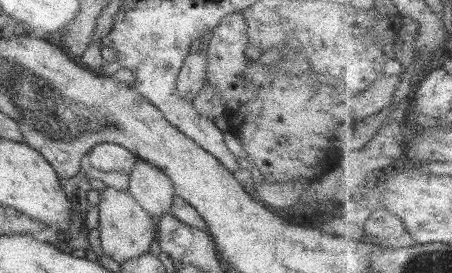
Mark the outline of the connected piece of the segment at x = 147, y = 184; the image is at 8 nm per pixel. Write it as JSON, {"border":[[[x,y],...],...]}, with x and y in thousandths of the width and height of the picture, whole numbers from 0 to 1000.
{"border":[[[301,582],[285,630],[281,700],[343,802],[367,791],[385,718],[372,645],[314,582]]]}

